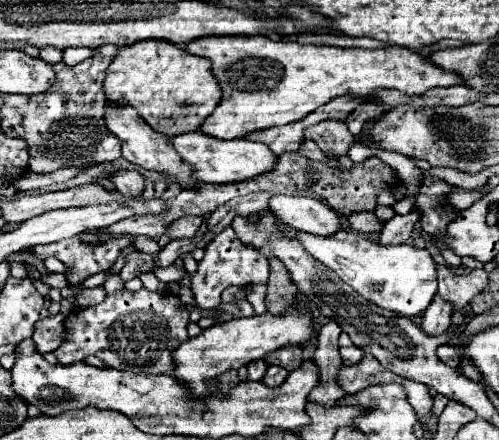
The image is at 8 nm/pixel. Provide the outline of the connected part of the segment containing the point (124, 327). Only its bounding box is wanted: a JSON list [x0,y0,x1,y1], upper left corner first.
[57,288,189,374]

